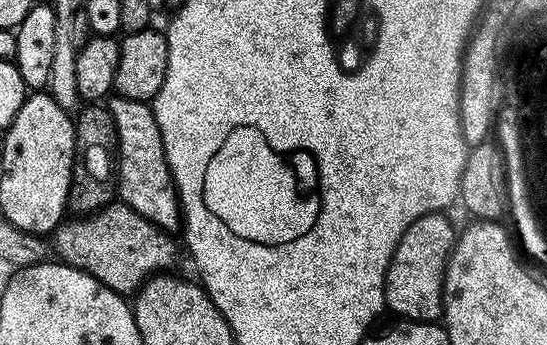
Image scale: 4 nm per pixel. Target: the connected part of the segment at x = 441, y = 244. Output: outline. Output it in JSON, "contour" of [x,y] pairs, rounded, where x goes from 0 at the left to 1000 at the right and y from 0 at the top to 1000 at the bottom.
{"contour":[[[786,614],[751,646],[748,667],[733,678],[733,701],[726,701],[707,774],[700,875],[709,907],[724,904],[739,930],[762,928],[770,939],[786,939],[808,919],[810,797],[834,693],[835,661],[810,614]]]}

